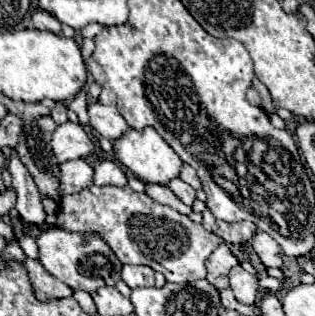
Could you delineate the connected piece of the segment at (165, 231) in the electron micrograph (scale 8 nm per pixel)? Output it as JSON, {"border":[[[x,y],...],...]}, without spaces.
{"border":[[[87,186],[59,200],[57,228],[79,234],[99,234],[123,264],[145,264],[161,272],[167,282],[189,284],[205,278],[205,260],[219,246],[219,236],[195,224],[189,216],[133,192],[129,186]]]}

